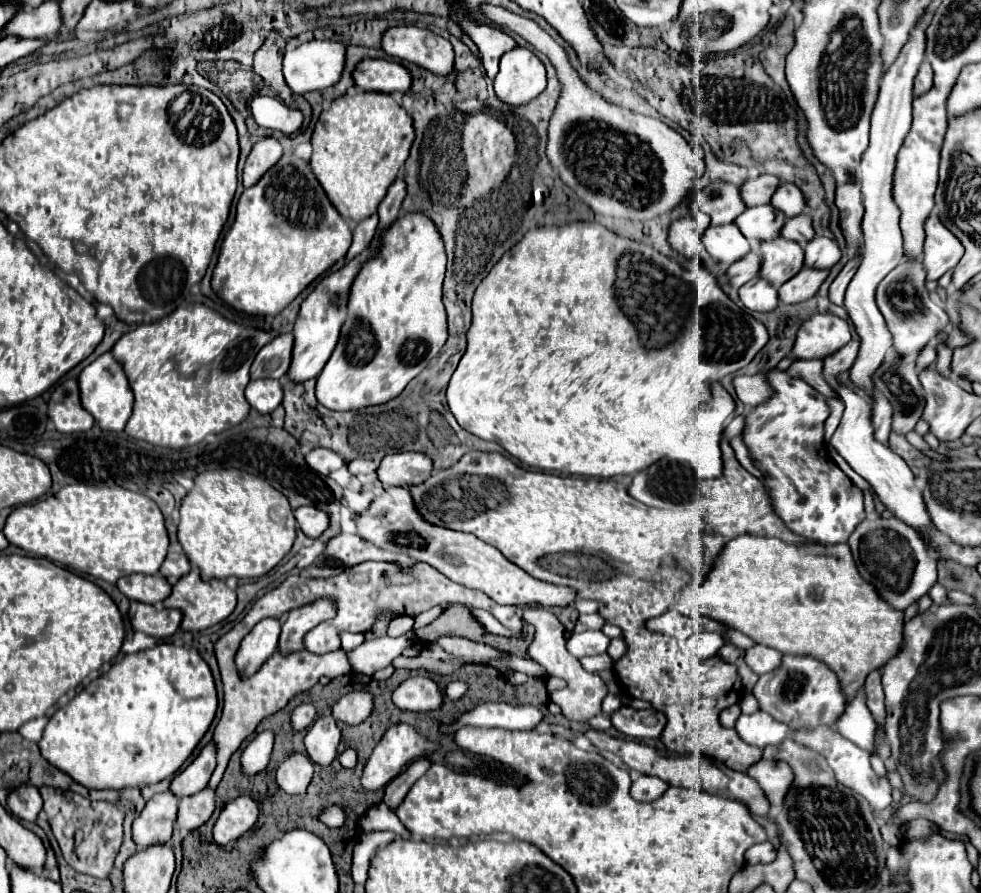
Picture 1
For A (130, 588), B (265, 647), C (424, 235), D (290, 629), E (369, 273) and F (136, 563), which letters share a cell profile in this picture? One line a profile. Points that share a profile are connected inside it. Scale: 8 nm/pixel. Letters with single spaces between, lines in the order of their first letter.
A
B
C E
D
F

